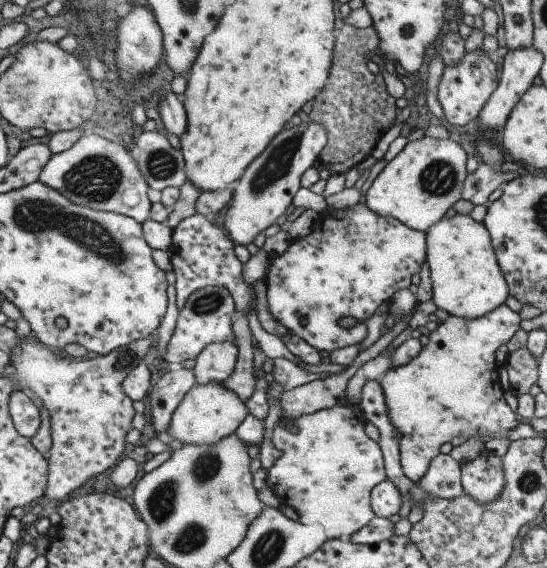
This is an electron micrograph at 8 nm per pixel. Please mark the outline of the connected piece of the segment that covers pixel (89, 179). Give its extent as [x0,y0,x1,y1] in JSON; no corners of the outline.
[40,133,152,224]

